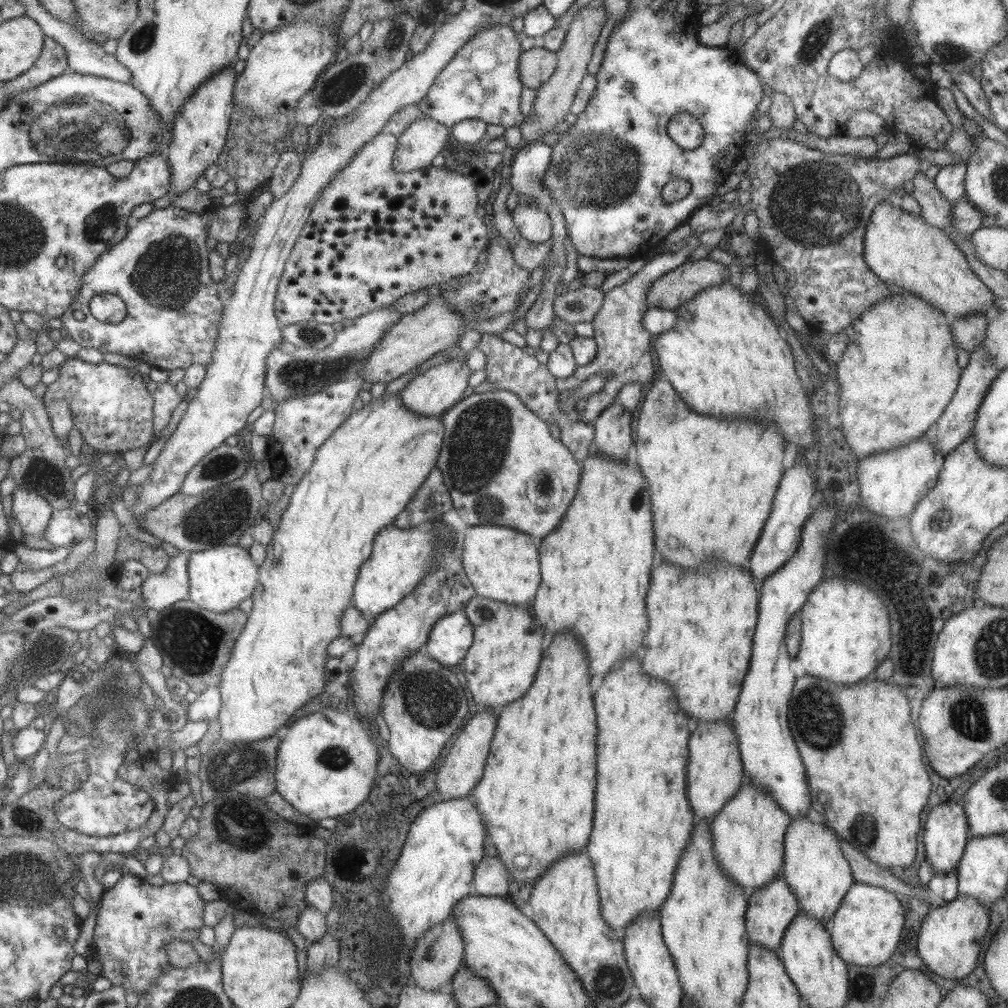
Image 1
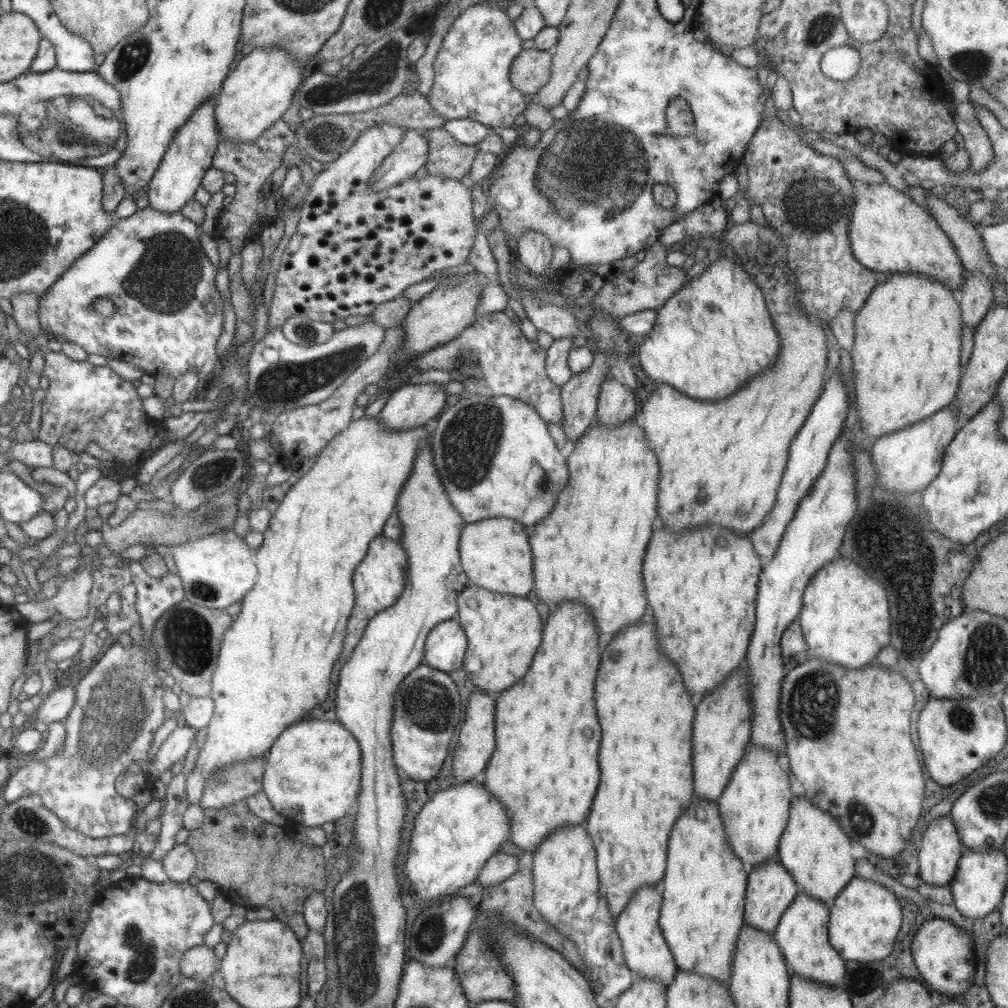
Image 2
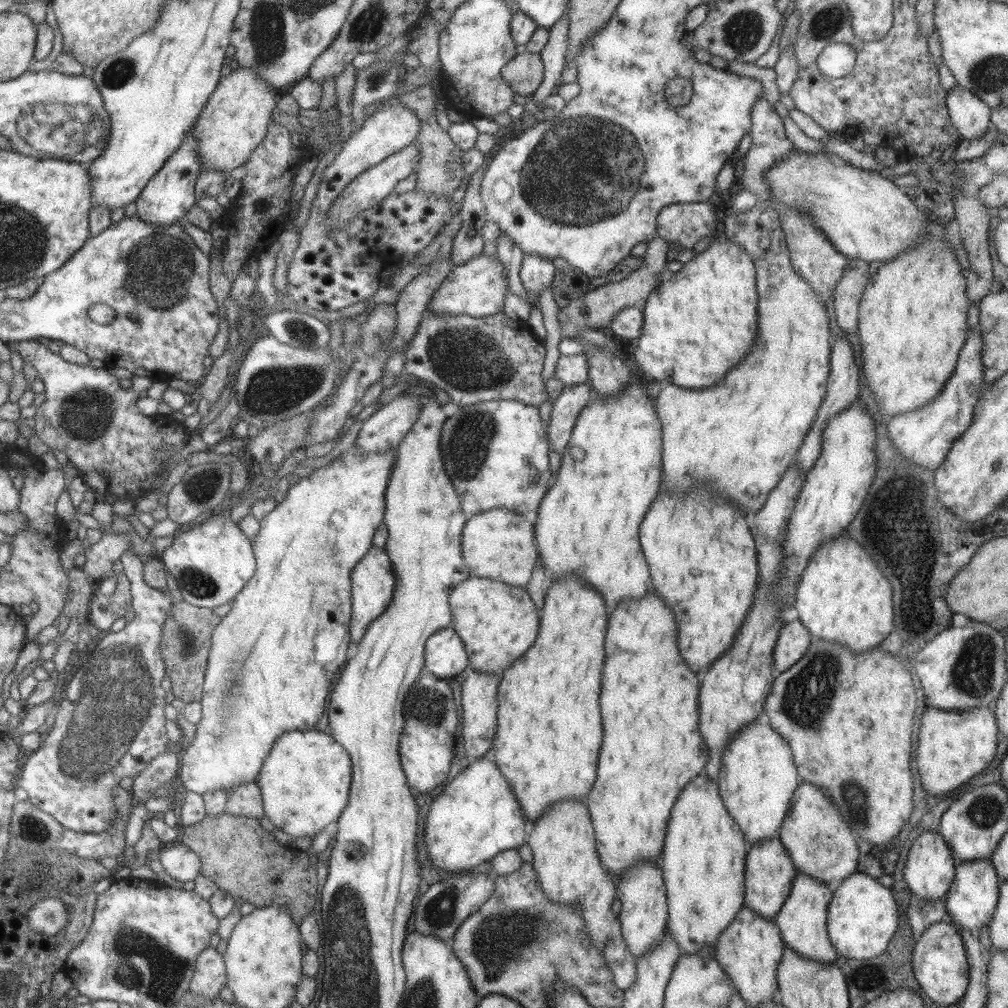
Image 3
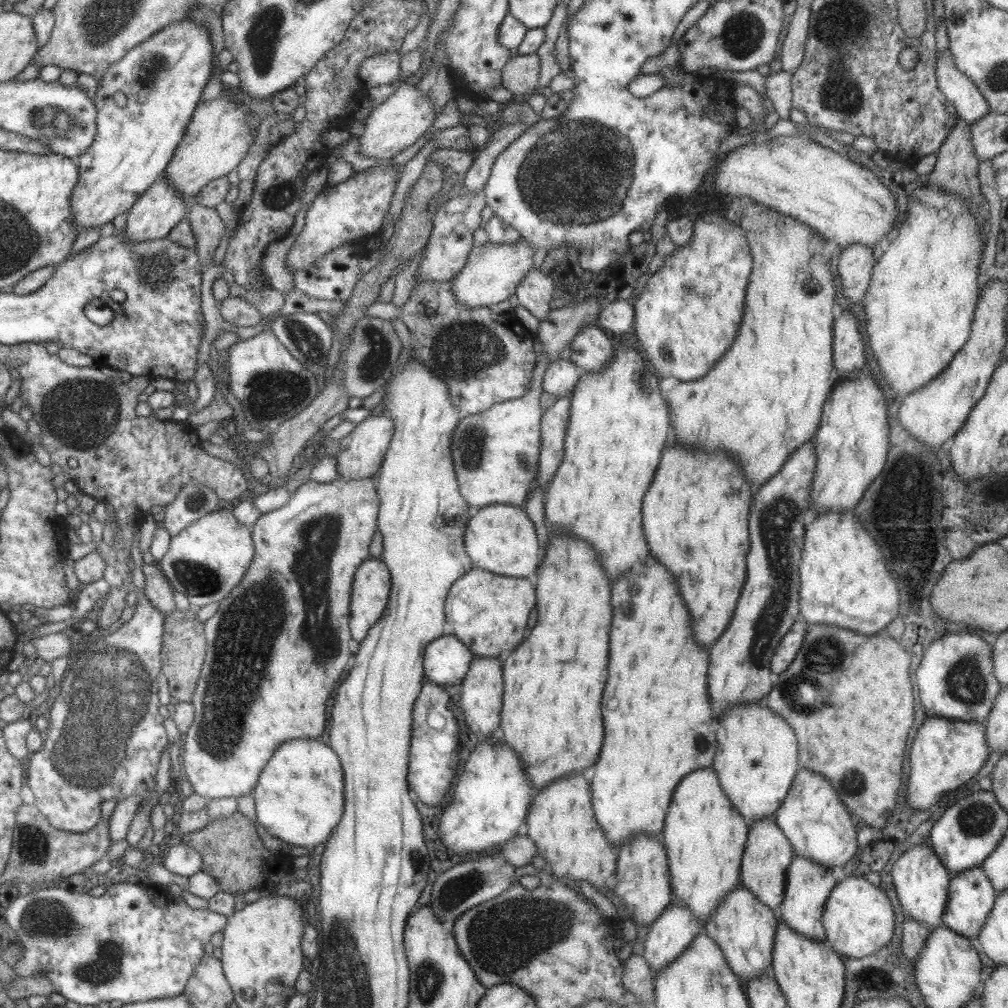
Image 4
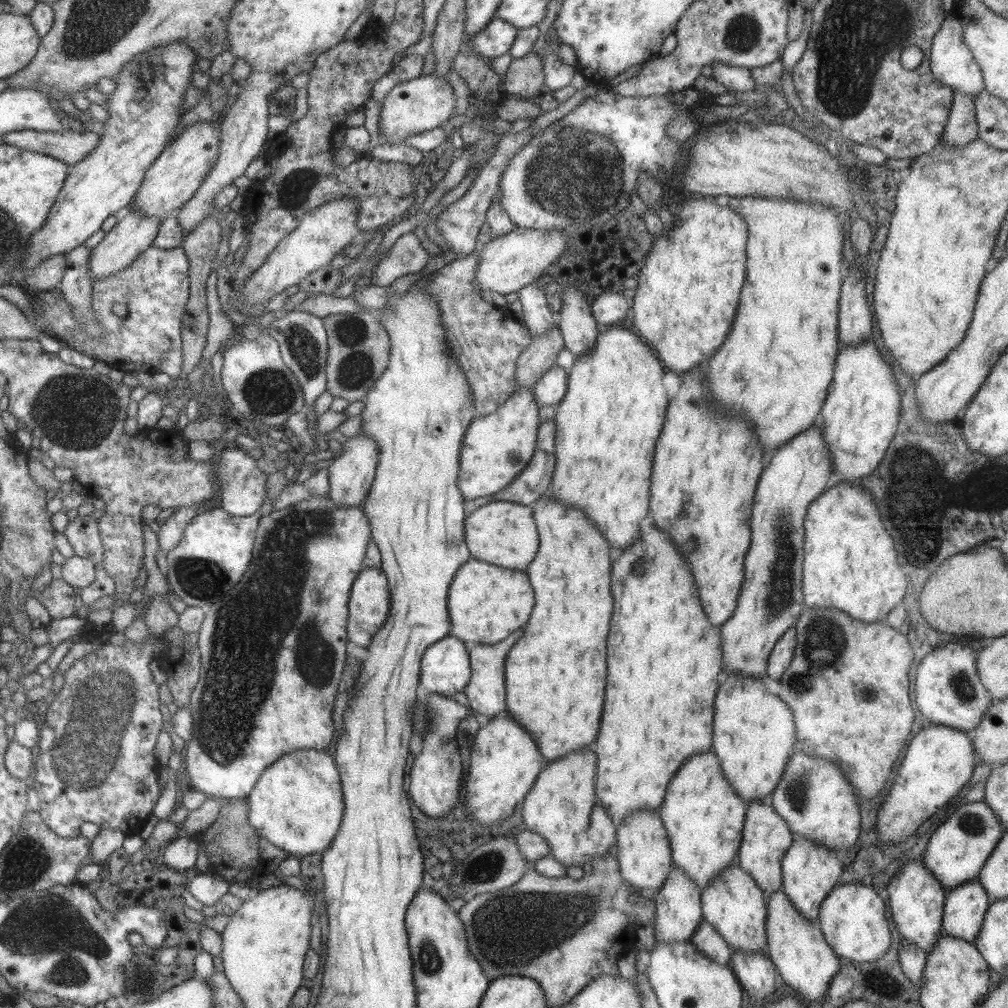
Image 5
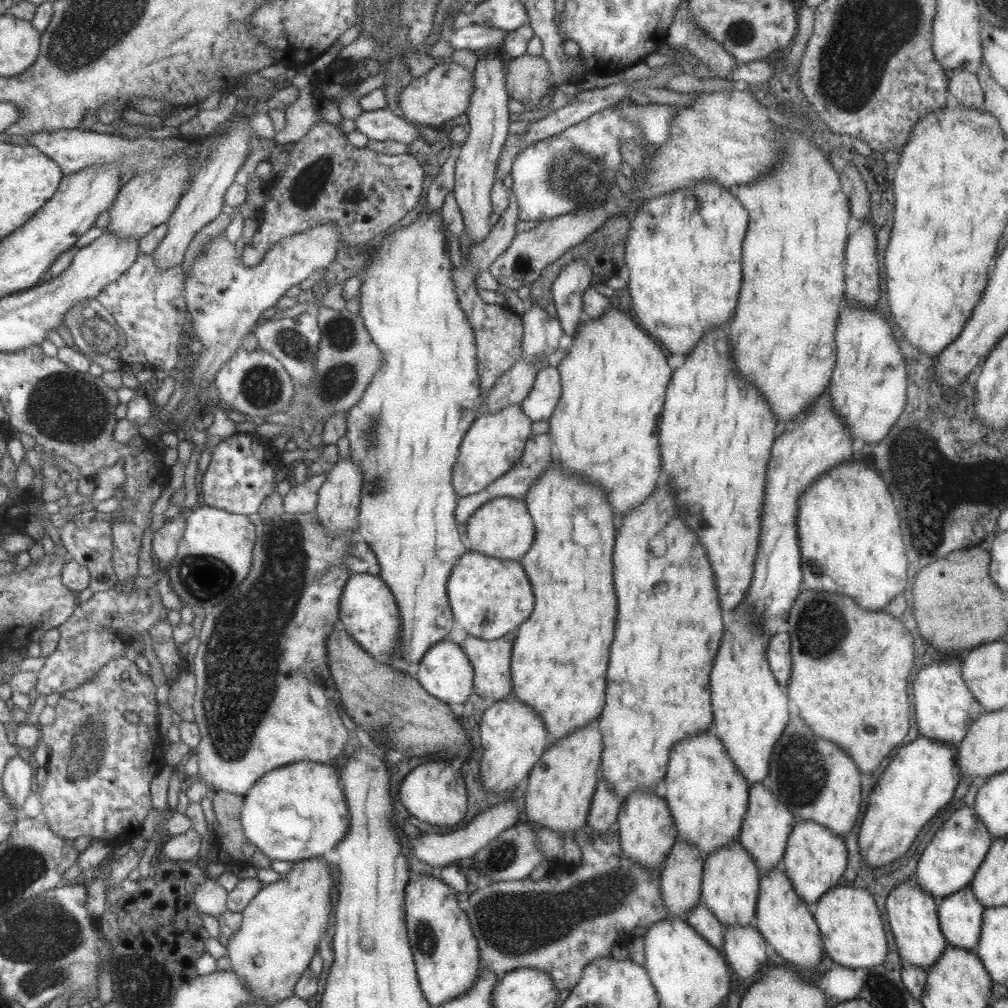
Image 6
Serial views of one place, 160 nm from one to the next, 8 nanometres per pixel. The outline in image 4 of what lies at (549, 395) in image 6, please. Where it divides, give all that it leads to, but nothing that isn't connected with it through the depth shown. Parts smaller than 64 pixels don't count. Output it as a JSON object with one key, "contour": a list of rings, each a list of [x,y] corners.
{"contour":[[[566,359],[550,361],[542,376],[542,392],[551,394],[556,398],[572,393],[574,382],[580,377],[575,371],[573,362]]]}

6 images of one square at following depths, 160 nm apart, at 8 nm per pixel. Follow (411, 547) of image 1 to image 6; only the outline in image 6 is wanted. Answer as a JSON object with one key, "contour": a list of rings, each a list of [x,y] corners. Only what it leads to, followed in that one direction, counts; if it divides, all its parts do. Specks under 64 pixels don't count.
{"contour":[[[361,574],[349,575],[344,582],[339,599],[339,620],[336,630],[343,630],[376,662],[395,668],[405,668],[403,663],[395,658],[399,642],[399,612],[389,587],[379,575]]]}

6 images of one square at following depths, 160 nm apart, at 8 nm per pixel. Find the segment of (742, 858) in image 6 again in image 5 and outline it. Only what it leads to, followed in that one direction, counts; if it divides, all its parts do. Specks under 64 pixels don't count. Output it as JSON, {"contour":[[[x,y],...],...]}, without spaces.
{"contour":[[[737,863],[723,868],[700,890],[702,917],[735,951],[767,950],[765,934],[766,896]]]}

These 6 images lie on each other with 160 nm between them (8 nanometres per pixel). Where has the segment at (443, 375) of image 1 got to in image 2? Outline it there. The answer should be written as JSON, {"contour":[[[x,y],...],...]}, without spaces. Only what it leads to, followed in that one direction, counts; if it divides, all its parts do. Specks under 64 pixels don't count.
{"contour":[[[401,384],[386,397],[386,404],[376,414],[378,424],[388,430],[411,430],[431,424],[442,412],[446,398],[441,384]]]}

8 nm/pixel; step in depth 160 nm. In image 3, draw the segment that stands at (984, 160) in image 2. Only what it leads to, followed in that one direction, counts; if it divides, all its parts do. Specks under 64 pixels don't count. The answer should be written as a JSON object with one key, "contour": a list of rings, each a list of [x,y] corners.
{"contour":[[[955,85],[946,92],[945,104],[951,124],[961,140],[981,137],[990,125],[990,106],[962,86]]]}

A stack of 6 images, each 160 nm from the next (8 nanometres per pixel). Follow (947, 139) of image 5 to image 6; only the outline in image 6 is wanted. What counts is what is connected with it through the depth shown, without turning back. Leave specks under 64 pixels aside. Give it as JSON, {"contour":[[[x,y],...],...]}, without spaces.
{"contour":[[[953,69],[948,76],[948,90],[958,105],[968,109],[984,106],[984,94],[976,74],[968,70]]]}

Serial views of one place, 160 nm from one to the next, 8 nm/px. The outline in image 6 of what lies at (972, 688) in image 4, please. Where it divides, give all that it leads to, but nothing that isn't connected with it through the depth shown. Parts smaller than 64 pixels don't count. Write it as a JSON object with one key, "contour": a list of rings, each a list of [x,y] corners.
{"contour":[[[958,657],[943,658],[939,663],[927,664],[919,670],[911,684],[913,712],[918,735],[933,741],[959,744],[968,726],[982,713],[982,706],[973,698],[961,678],[961,661]]]}

